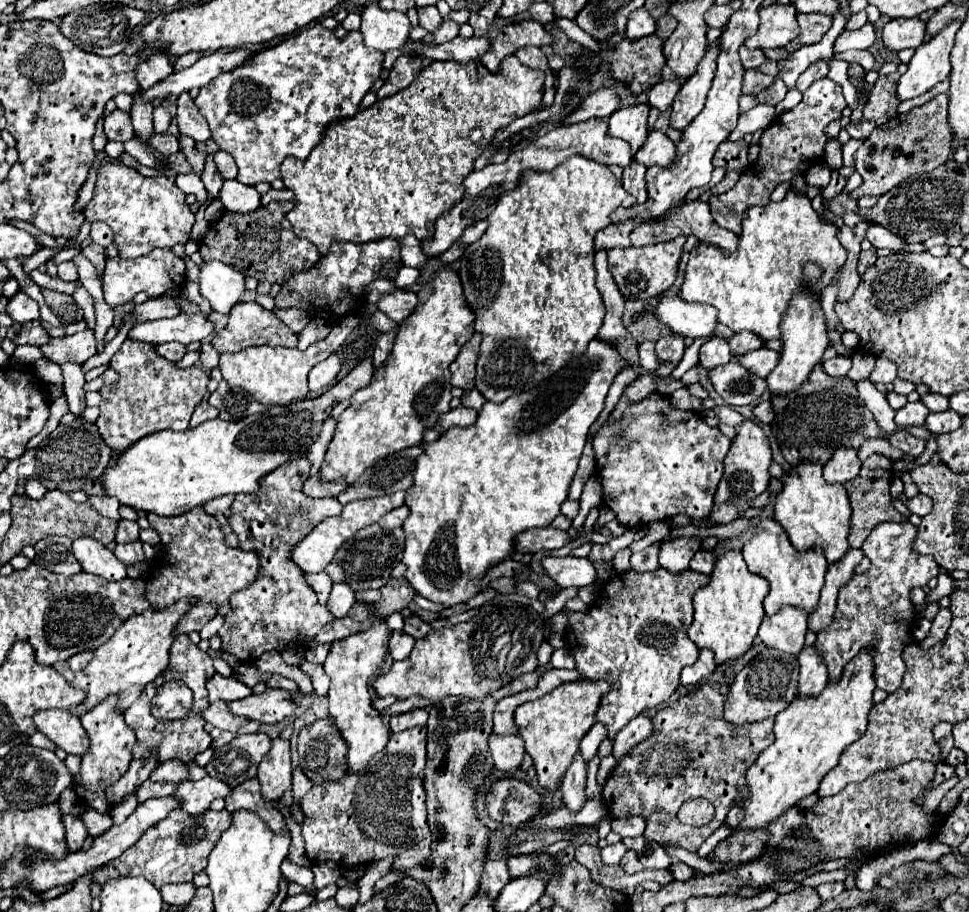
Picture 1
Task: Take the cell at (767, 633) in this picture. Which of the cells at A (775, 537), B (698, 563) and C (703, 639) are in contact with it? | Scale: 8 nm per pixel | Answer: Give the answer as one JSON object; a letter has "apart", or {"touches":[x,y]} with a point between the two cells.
{"A":{"touches":[789,605]},"B":"apart","C":{"touches":[759,627]}}

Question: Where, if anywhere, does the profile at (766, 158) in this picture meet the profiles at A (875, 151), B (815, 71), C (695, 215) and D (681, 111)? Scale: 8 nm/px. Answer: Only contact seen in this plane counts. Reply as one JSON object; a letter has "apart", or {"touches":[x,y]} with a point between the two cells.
{"A":"apart","B":{"touches":[813,82]},"C":{"touches":[718,222]},"D":"apart"}

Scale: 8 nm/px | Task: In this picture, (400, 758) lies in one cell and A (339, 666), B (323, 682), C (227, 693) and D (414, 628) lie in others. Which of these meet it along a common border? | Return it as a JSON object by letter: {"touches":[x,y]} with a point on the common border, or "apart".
{"A":{"touches":[371,758]},"B":"apart","C":"apart","D":"apart"}

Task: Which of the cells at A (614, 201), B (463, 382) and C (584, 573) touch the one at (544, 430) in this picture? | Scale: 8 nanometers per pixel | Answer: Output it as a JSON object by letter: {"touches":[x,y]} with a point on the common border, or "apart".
{"A":{"touches":[544,379]},"B":"apart","C":"apart"}

